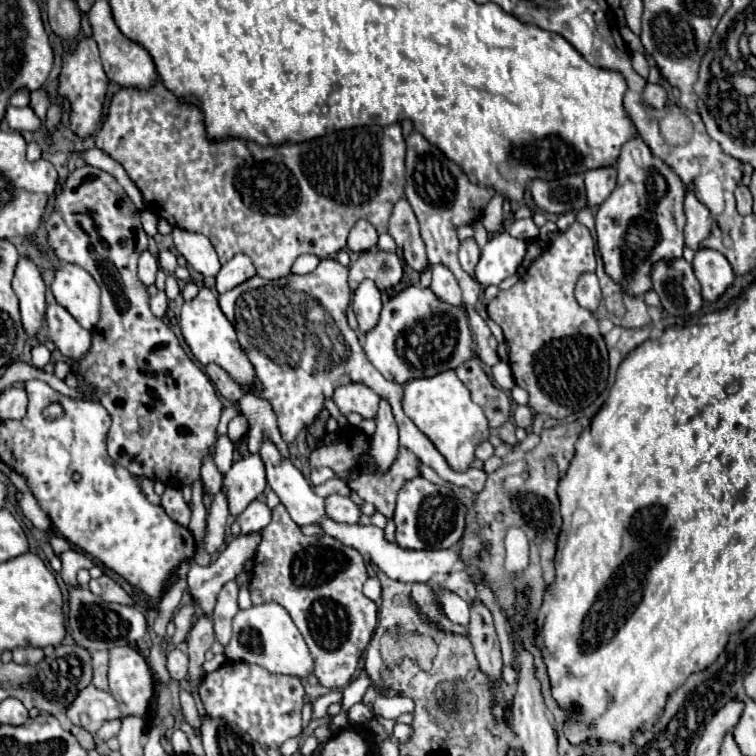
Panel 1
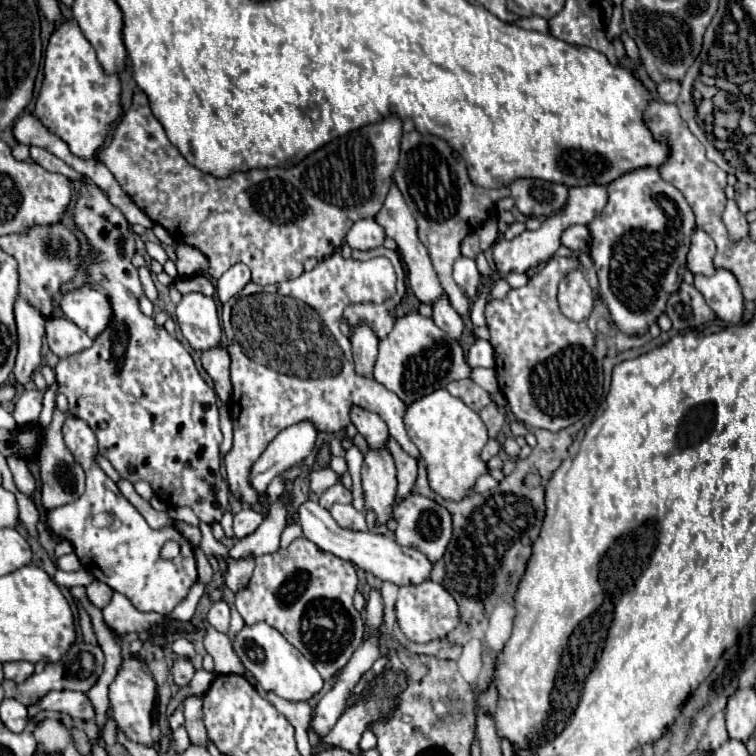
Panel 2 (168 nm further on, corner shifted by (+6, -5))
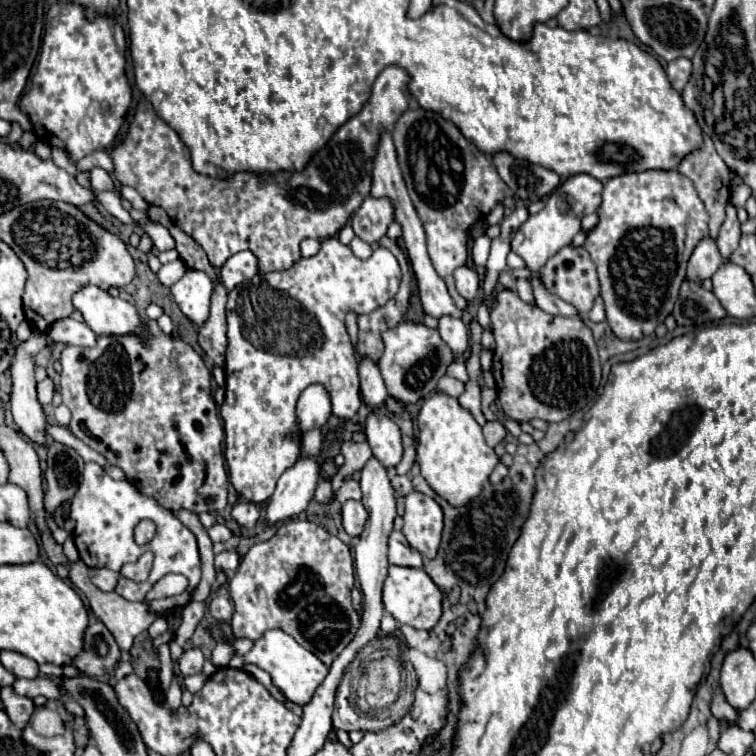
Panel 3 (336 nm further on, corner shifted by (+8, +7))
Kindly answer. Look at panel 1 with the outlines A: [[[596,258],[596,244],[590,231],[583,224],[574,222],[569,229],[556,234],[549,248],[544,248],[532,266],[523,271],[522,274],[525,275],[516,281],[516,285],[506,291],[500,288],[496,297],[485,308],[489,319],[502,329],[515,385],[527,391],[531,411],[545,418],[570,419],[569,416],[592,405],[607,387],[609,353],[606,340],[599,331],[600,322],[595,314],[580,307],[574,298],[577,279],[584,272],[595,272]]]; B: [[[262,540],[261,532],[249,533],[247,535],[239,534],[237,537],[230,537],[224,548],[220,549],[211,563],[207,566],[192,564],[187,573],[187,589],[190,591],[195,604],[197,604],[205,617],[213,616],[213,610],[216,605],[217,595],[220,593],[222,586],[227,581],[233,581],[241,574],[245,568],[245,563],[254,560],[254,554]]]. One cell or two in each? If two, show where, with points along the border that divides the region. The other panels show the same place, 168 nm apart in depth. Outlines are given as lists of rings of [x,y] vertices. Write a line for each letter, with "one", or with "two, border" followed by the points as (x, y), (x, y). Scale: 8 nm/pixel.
A: one
B: one

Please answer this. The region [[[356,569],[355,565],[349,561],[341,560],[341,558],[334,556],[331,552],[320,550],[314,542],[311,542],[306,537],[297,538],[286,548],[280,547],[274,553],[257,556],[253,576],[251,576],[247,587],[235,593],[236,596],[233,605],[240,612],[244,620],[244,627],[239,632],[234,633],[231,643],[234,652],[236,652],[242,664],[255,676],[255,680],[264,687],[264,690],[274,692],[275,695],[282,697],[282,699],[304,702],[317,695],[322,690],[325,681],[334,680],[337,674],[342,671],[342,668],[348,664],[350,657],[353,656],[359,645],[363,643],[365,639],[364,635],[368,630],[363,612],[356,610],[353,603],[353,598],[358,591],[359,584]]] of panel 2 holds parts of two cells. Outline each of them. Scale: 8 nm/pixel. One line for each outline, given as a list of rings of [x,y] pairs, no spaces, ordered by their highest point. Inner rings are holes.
[[[300,537],[286,548],[280,547],[274,553],[257,556],[253,576],[245,589],[235,593],[234,604],[244,623],[254,624],[258,621],[276,628],[286,640],[314,664],[323,680],[334,680],[342,668],[348,664],[365,639],[368,630],[363,612],[356,610],[353,603],[358,591],[359,578],[354,564],[341,560],[331,552],[324,552],[306,537]]]
[[[263,621],[249,625],[244,623],[244,627],[234,633],[231,643],[242,664],[255,676],[255,680],[264,690],[274,692],[282,699],[302,702],[310,700],[322,690],[325,680],[314,664],[304,658],[286,637],[270,624]]]

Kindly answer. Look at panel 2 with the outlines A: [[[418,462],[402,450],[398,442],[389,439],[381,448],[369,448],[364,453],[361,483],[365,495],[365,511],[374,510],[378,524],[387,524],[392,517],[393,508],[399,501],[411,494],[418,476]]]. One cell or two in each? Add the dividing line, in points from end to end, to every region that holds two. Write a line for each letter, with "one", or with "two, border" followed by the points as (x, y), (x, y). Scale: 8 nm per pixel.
A: two, border (388, 444), (388, 451), (393, 458), (395, 467), (395, 503)

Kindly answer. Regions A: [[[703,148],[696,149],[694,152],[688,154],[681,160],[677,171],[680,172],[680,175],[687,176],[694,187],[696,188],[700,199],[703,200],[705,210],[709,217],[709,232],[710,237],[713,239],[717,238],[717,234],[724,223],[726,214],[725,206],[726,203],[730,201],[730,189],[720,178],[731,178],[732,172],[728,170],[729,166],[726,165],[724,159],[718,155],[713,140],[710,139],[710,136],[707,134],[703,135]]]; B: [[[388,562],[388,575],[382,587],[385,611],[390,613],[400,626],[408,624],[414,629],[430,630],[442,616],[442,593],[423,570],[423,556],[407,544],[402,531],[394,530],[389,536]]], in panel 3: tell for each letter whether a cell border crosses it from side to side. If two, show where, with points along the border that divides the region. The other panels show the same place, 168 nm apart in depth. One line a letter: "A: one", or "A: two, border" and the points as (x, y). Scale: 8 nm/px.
A: one
B: two, border (389, 565), (395, 564), (422, 569)

